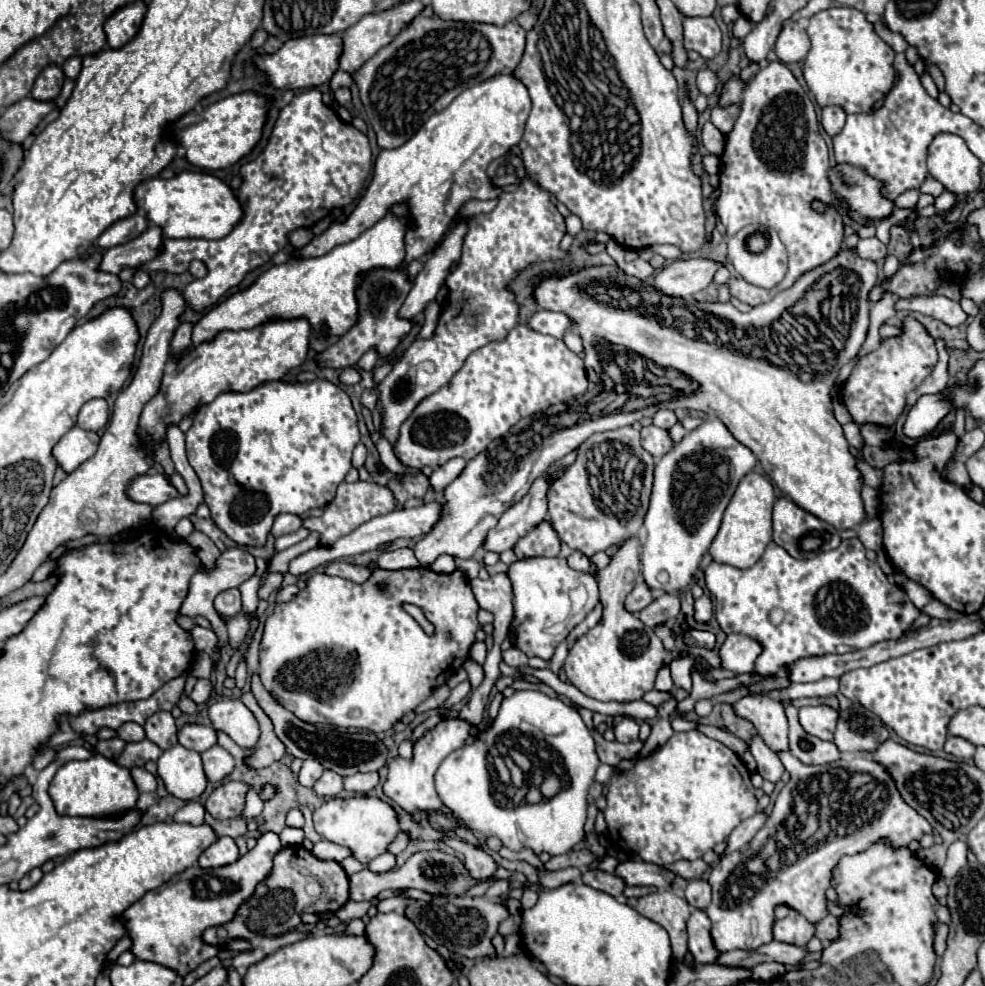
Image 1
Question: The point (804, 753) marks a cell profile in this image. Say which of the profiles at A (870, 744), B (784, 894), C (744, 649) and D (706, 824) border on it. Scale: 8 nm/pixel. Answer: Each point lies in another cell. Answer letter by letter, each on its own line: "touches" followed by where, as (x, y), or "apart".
A: touches (836, 746)
B: touches (809, 764)
C: apart
D: apart

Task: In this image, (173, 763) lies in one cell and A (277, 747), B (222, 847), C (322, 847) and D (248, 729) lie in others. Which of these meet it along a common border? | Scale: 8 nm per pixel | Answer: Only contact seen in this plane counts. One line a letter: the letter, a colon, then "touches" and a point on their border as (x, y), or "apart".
A: apart
B: apart
C: apart
D: apart

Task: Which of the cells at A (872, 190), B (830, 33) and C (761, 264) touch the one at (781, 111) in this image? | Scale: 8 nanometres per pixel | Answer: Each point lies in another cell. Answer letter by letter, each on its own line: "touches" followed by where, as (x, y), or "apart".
A: touches (831, 184)
B: touches (809, 93)
C: touches (783, 245)

